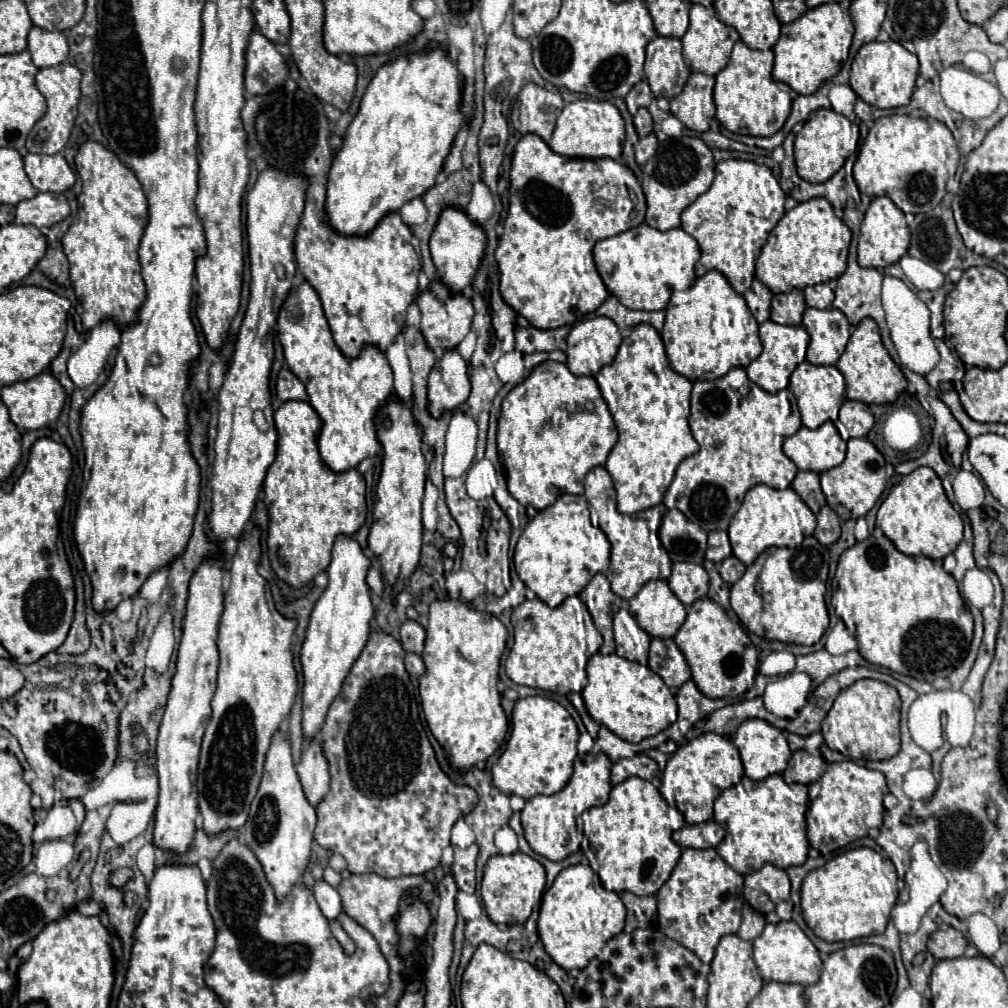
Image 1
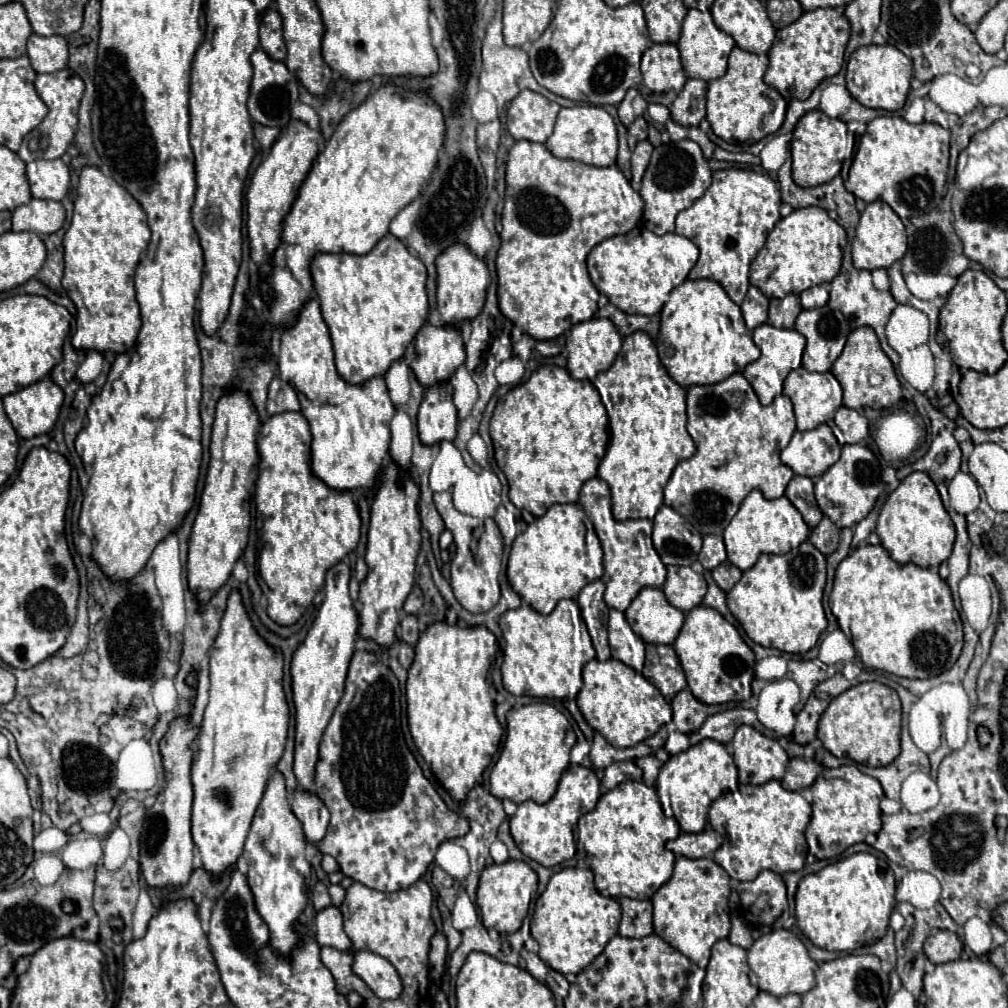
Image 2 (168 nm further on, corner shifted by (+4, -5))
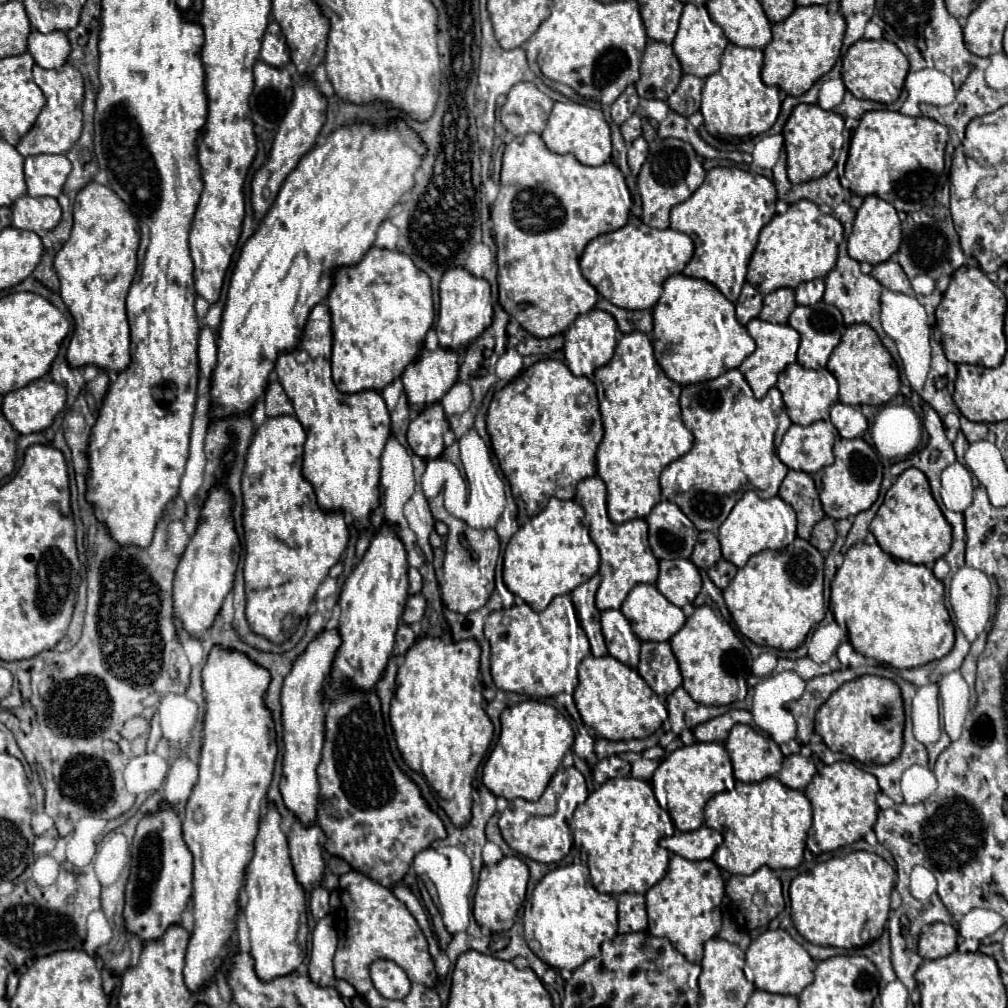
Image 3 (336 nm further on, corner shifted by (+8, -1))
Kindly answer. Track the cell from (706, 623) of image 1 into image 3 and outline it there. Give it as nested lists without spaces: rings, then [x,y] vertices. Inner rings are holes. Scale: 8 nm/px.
[[[708,605],[696,607],[684,627],[670,639],[684,677],[684,689],[702,705],[728,705],[746,697],[746,679],[750,677],[752,655],[738,639],[730,623]]]

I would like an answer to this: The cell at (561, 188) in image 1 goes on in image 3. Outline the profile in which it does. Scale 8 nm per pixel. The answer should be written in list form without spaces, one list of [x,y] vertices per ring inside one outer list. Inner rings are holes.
[[[538,133],[514,137],[504,149],[500,193],[492,209],[492,235],[504,233],[506,241],[506,246],[497,246],[496,255],[500,289],[498,301],[504,311],[510,313],[510,317],[514,317],[520,327],[534,337],[558,335],[578,315],[590,311],[598,301],[598,293],[580,273],[580,255],[594,237],[624,227],[630,217],[630,205],[632,199],[625,177],[612,161],[606,161],[598,167],[588,167],[570,153],[552,153]]]

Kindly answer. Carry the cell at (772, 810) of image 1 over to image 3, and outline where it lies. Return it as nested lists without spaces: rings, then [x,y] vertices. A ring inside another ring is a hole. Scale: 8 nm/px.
[[[776,777],[764,779],[760,783],[736,781],[733,790],[718,793],[706,803],[704,822],[708,827],[720,831],[724,837],[724,843],[712,855],[712,861],[720,869],[724,869],[732,875],[752,875],[762,865],[766,865],[770,869],[792,869],[792,867],[798,867],[802,863],[806,833],[812,825],[812,805],[802,791],[796,791],[796,789],[782,785]]]

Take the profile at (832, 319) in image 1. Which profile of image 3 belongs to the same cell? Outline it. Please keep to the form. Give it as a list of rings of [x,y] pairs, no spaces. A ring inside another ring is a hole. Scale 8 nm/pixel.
[[[824,301],[810,307],[798,305],[792,311],[788,325],[800,333],[798,363],[808,369],[824,369],[830,353],[846,331],[842,313]]]

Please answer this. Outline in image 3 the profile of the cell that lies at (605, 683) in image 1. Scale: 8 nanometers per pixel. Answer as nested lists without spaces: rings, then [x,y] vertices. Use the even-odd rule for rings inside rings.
[[[588,655],[586,659],[582,659],[582,663],[578,665],[578,679],[580,683],[574,691],[574,703],[582,715],[582,721],[586,725],[592,725],[598,737],[604,737],[608,741],[650,737],[668,719],[664,703],[648,687],[640,673],[610,655]]]

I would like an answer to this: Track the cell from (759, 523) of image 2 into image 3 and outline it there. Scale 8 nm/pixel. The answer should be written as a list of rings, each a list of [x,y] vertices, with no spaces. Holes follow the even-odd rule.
[[[746,491],[746,495],[734,505],[728,519],[720,525],[718,539],[722,545],[722,557],[736,567],[744,567],[752,555],[764,549],[786,549],[796,539],[796,513],[778,495],[772,499],[760,499],[754,491]]]

